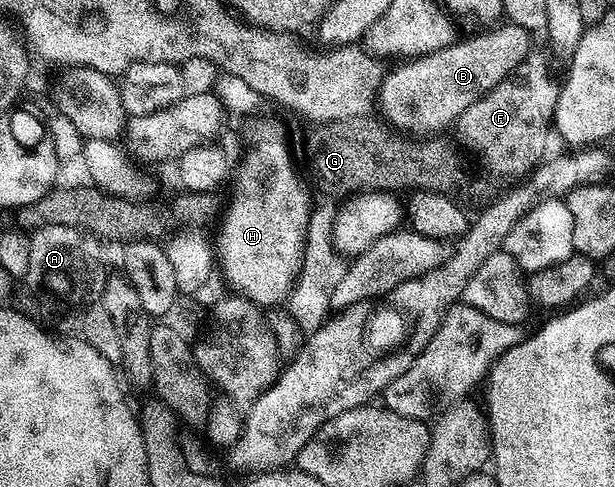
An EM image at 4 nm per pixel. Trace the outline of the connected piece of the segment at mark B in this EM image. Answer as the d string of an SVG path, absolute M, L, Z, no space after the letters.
M505 21L478 30L470 39L458 38L430 55L398 62L397 68L382 78L375 98L376 106L381 106L380 118L405 137L436 137L448 132L468 106L495 89L527 57L529 39L530 32Z

